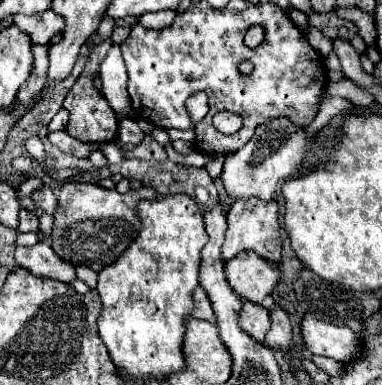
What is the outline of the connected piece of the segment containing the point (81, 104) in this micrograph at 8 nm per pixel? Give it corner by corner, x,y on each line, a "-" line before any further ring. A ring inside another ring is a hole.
106,39
106,41
102,41
100,45
96,45
96,47
90,49
88,61
86,61
86,65
84,65
82,75
78,77
78,81
74,83
74,87
68,91
68,95
66,95
66,99
64,99
64,107
70,111
70,121
68,121
68,125
66,125
66,133
72,135
72,137
76,137
76,139
80,139
80,141
84,141
84,143
88,143
88,141
110,143
110,141
114,141
116,135
118,135
118,119
116,119
116,113
112,111
112,107
110,107
108,101
104,99
104,95
94,89
94,81
92,81
92,77
94,77
94,73
98,71
98,67
100,67
100,63
102,63
106,51
110,49
110,45
112,45
112,41

